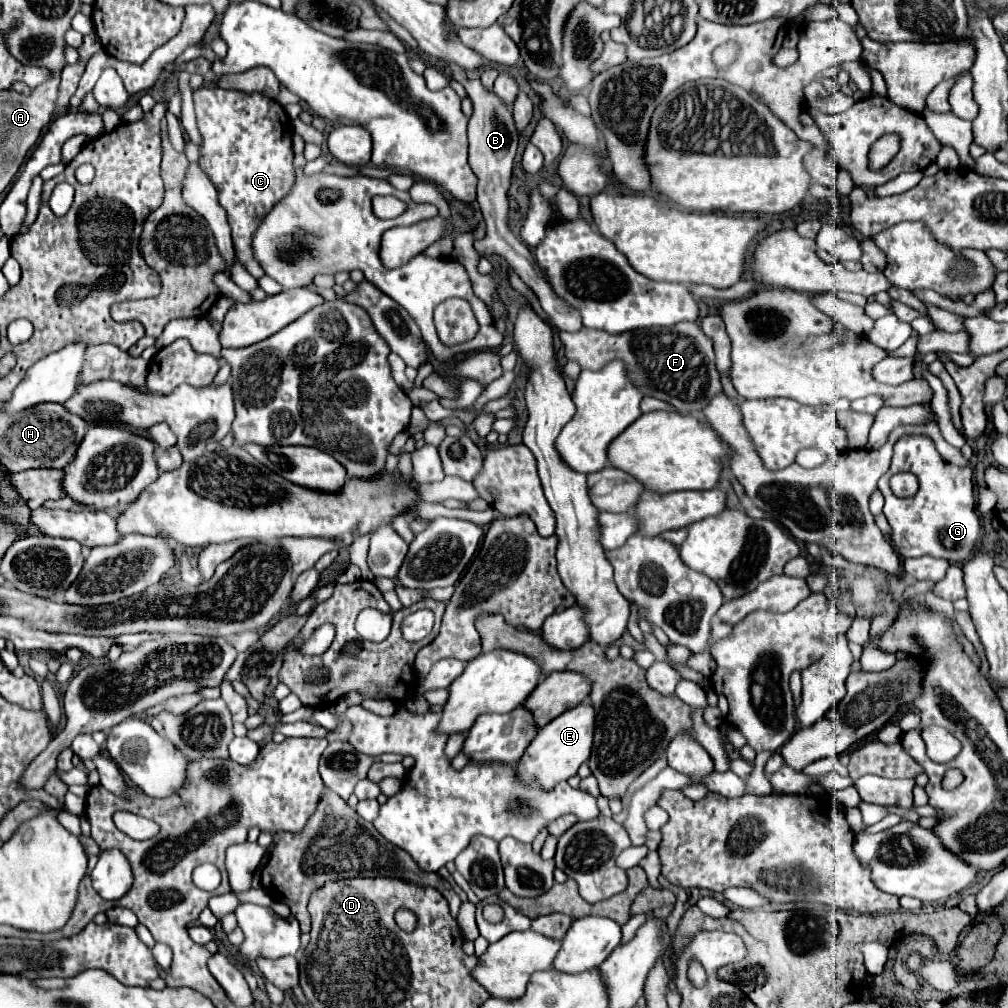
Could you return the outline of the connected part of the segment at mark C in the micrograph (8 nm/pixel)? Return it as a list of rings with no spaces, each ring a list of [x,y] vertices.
[[[199,88],[193,92],[197,126],[203,136],[199,166],[219,192],[219,202],[227,210],[233,230],[233,244],[241,264],[255,276],[263,278],[255,256],[251,256],[251,236],[259,220],[287,196],[295,184],[291,120],[283,106],[263,94],[245,94],[239,90]]]

